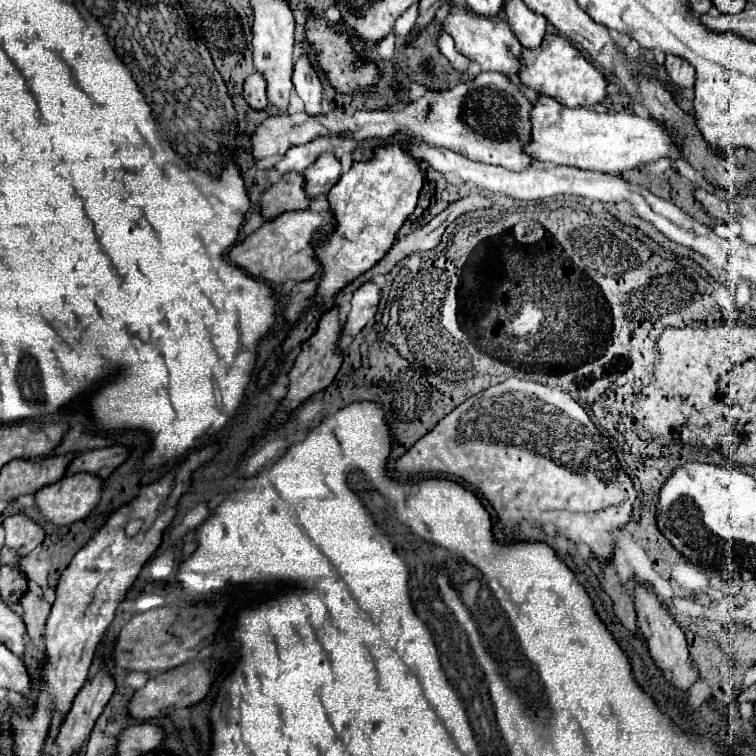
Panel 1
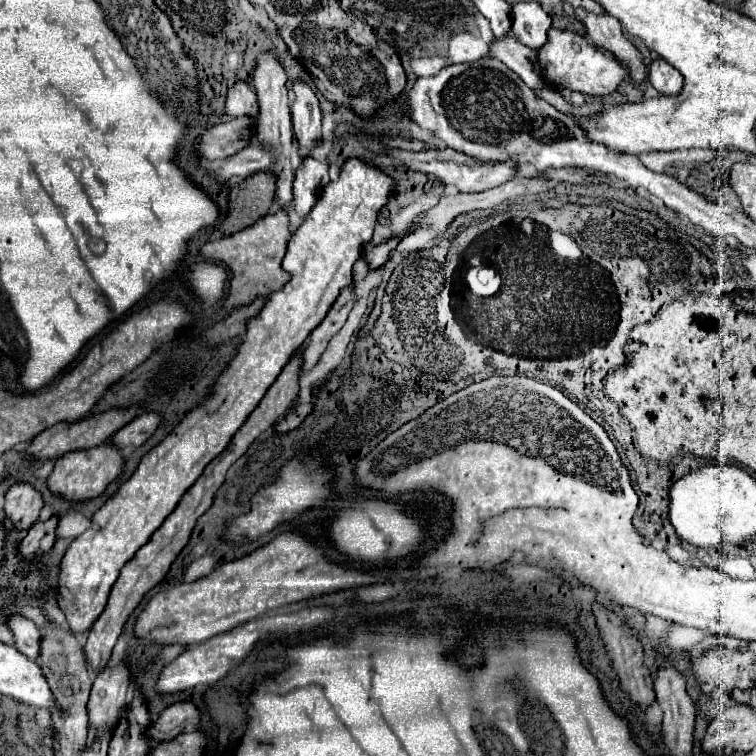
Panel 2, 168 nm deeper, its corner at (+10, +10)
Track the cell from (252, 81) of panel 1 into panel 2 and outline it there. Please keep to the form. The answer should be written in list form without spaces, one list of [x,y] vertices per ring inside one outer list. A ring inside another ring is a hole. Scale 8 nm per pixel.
[[[236,82],[230,90],[228,90],[228,100],[226,100],[226,114],[232,118],[240,118],[240,116],[248,116],[252,118],[252,134],[256,132],[256,118],[258,118],[258,102],[256,102],[256,94],[252,92],[252,88],[246,82]]]

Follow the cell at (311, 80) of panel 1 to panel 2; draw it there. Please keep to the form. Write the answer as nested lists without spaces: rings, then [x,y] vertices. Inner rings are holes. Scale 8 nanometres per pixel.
[[[294,82],[292,92],[296,94],[296,102],[292,106],[292,130],[298,144],[298,154],[304,160],[322,138],[322,112],[316,94],[304,82]]]

